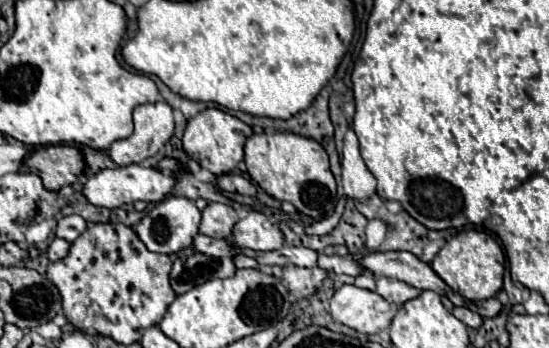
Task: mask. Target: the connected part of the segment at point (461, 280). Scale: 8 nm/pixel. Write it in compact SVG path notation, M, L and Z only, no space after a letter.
M471 229L447 241L445 247L435 255L431 267L453 291L457 291L467 301L483 301L495 297L497 291L503 287L503 271L505 271L503 263L505 253L499 247L499 243L489 233Z

